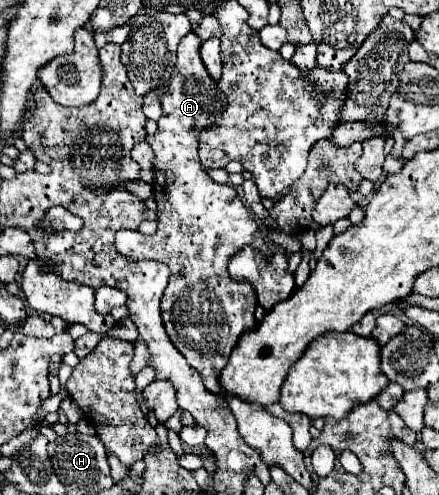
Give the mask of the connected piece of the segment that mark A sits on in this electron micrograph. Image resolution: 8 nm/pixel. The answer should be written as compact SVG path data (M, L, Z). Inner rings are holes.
M187 34L179 48L173 76L163 86L147 92L147 96L157 98L163 106L157 132L147 136L155 154L153 194L159 216L157 232L145 236L138 230L119 230L115 234L115 248L129 260L159 260L169 266L171 278L161 298L165 330L189 366L203 376L205 388L221 394L219 376L231 350L245 332L257 328L253 316L257 308L255 288L247 280L233 280L227 264L245 246L259 250L265 258L271 256L271 250L259 230L259 220L245 208L237 190L231 184L217 184L201 166L199 134L223 118L221 106L227 104L227 98L201 60L201 40L197 34Z

